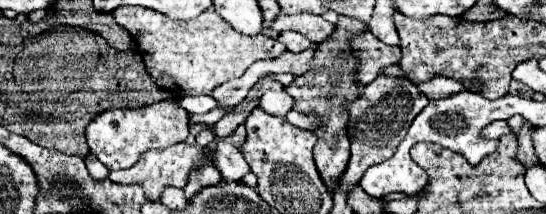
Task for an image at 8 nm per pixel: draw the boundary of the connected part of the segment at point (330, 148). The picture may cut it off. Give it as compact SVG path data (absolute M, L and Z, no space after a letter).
M345 16L339 18L337 26L335 26L335 34L325 42L319 44L317 48L317 56L313 60L315 70L295 78L285 90L287 94L293 98L293 110L297 112L317 112L321 126L315 132L317 134L317 144L313 150L315 156L315 164L317 170L327 186L327 190L333 194L337 188L337 182L343 174L343 170L347 168L349 162L349 138L345 132L345 124L347 124L347 116L345 116L345 104L349 100L355 100L361 92L361 88L353 82L355 78L355 56L351 54L349 60L345 60L345 48L351 44L351 36L359 34L367 30L367 24L361 24L359 20L349 20Z

